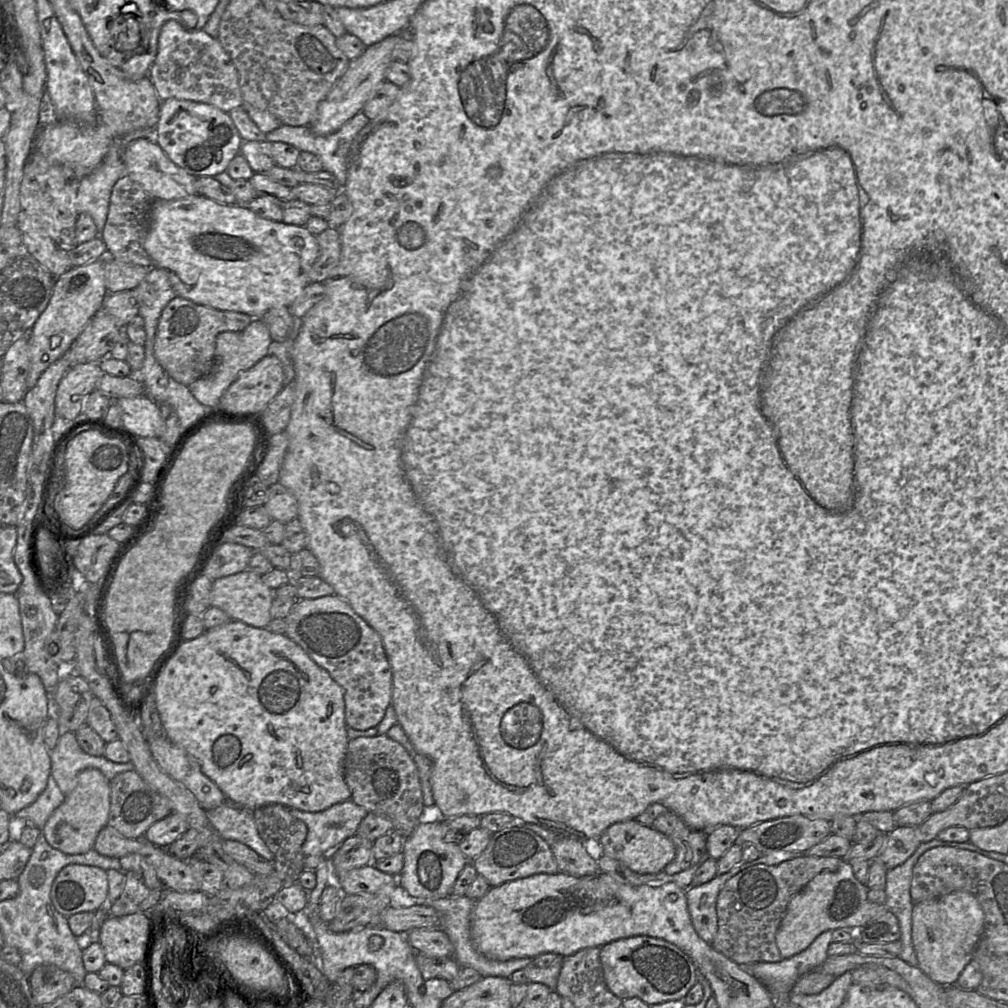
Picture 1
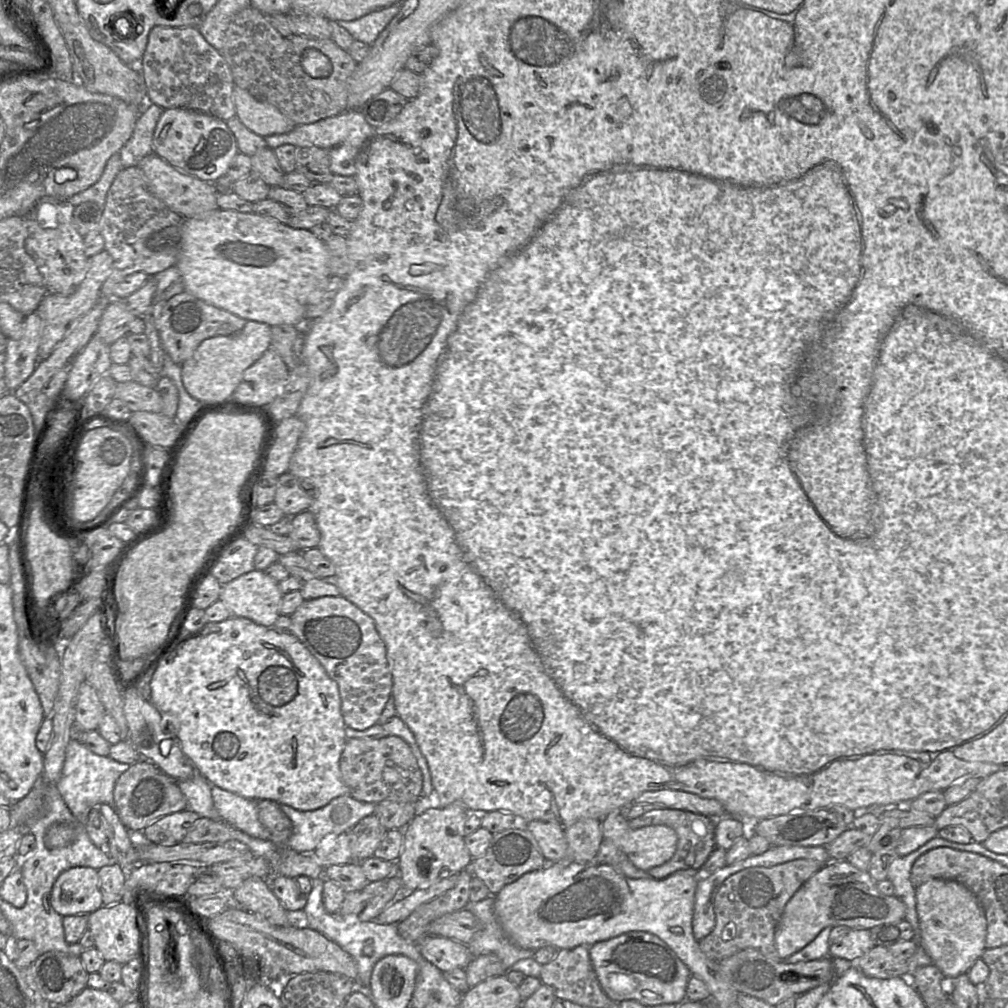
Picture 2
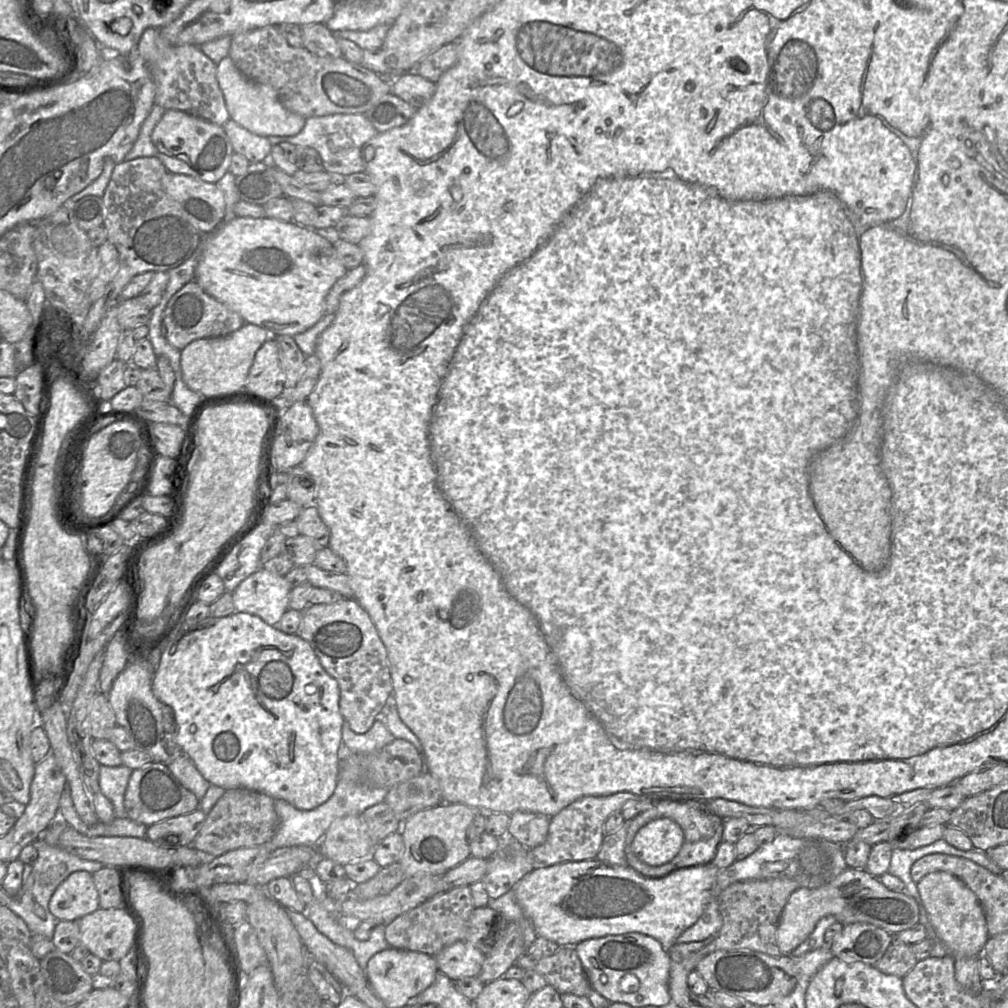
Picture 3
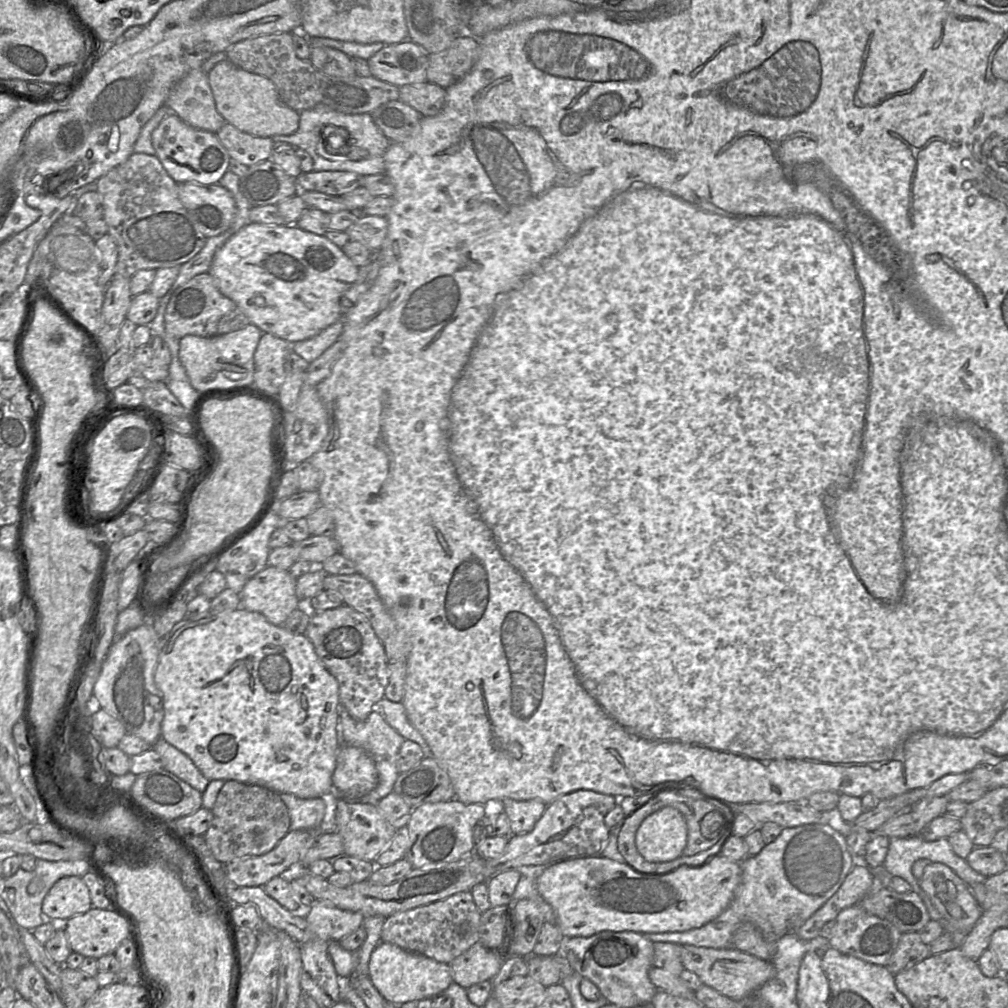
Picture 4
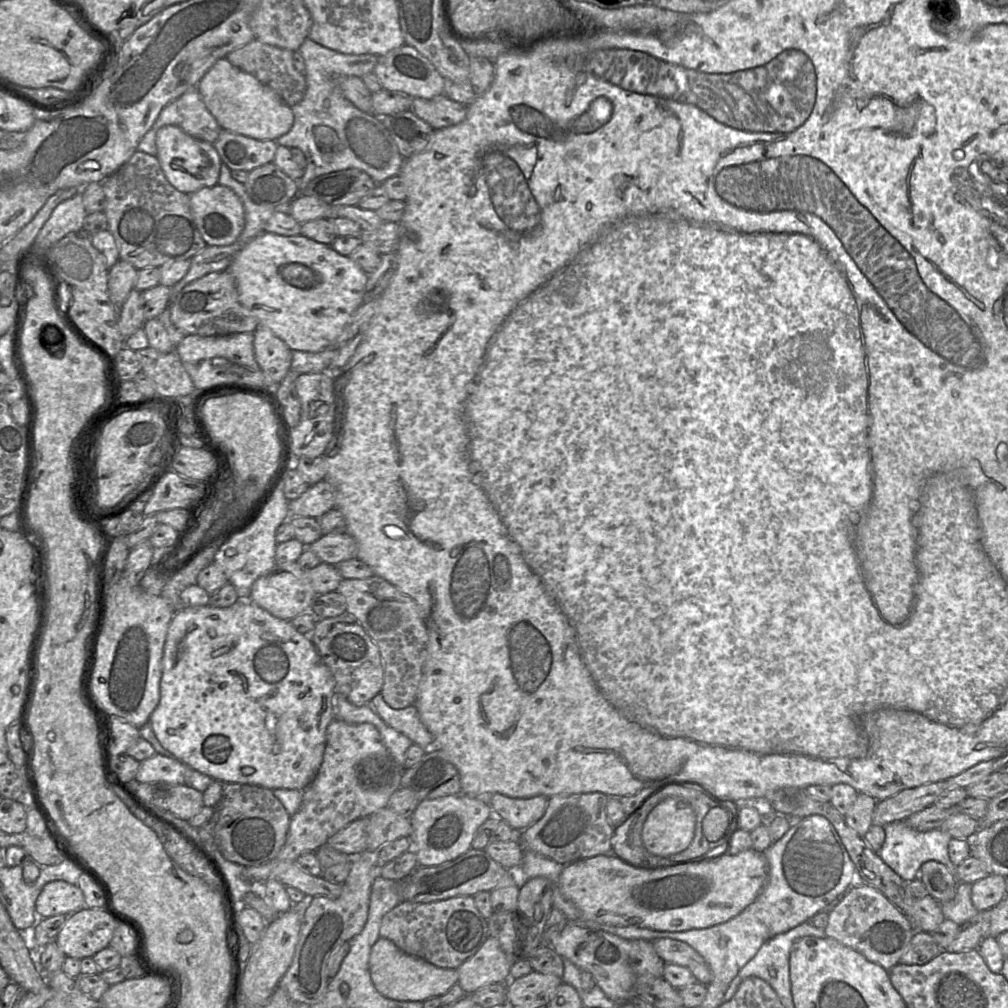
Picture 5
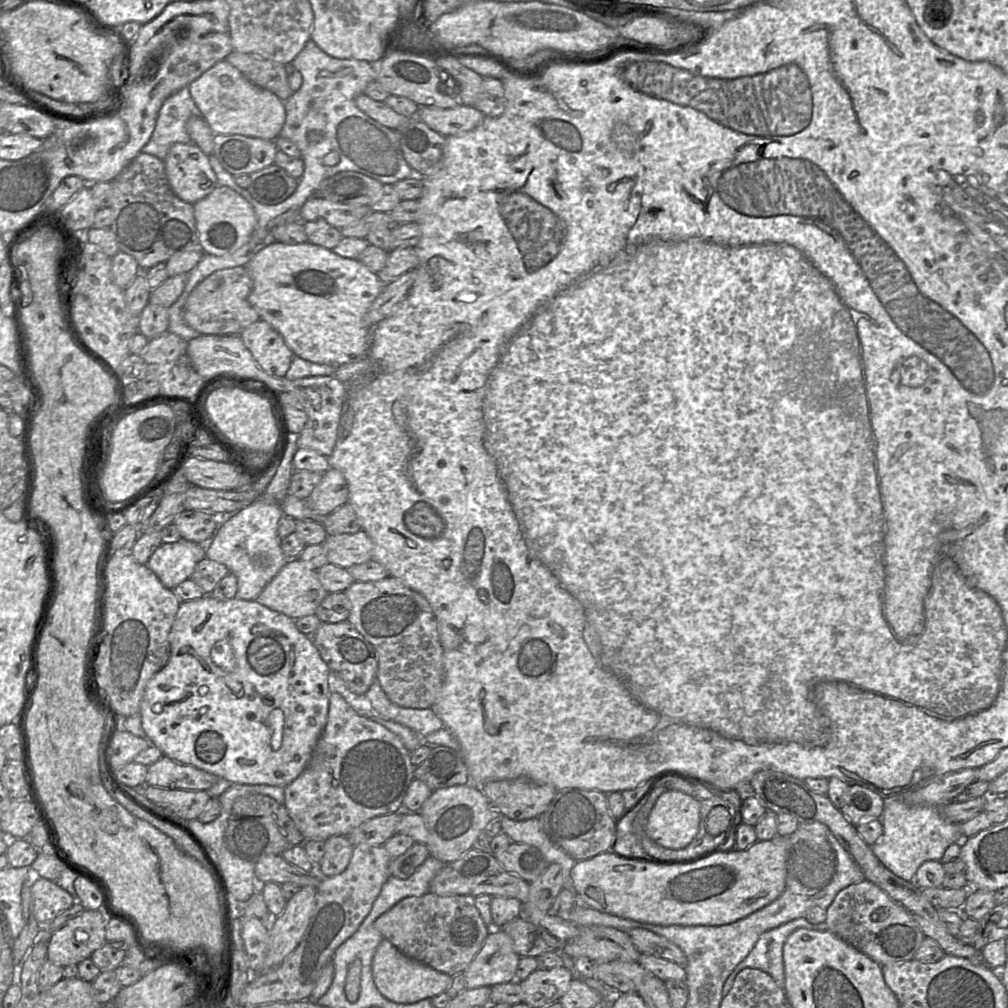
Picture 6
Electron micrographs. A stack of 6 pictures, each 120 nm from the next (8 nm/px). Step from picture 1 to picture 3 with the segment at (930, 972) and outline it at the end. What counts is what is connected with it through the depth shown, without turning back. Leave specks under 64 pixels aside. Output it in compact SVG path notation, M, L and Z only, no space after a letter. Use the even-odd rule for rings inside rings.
M932 872L924 876L917 889L929 920L953 957L976 957L983 954L988 938L985 914L977 896L956 876L947 872Z

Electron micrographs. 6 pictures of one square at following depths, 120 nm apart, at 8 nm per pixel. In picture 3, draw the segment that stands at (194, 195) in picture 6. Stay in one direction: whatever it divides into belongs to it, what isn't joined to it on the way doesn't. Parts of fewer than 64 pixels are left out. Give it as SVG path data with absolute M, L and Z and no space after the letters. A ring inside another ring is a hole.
M166 110L152 132L157 157L168 172L216 183L229 170L234 153L223 126L180 110Z

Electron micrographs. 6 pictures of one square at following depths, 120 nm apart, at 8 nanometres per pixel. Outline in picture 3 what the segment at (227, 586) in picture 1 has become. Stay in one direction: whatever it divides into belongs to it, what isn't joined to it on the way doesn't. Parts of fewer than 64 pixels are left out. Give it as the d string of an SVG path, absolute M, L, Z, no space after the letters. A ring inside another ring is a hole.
M261 567L232 592L235 612L258 616L268 625L276 626L288 609L290 591L284 577Z

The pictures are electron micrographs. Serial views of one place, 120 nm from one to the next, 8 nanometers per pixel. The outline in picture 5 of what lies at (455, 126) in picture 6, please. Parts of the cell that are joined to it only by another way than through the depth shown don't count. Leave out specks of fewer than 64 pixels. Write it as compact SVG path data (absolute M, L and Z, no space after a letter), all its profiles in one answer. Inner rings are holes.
M445 94L436 97L413 98L412 111L433 129L441 129L462 122L467 115L467 106L451 100Z

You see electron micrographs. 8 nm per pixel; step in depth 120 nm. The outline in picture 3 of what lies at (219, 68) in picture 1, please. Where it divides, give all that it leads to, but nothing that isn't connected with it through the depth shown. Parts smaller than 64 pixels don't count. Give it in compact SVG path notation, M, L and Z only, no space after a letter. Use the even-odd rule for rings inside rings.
M149 27L143 32L137 49L147 62L156 85L155 104L166 110L186 112L219 126L223 126L230 119L216 77L217 64L208 58L199 46L172 46L161 37L159 28Z

